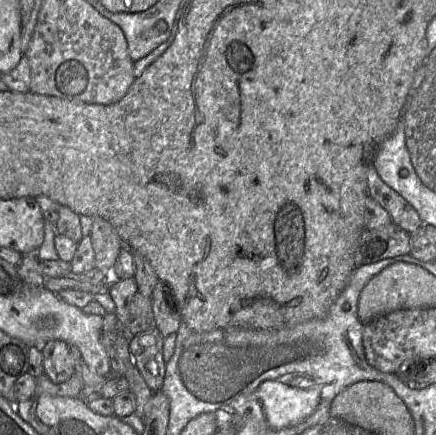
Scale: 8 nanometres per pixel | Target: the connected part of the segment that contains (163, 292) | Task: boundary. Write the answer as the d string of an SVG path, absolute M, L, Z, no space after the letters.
M158 281L153 289L152 310L155 319L155 328L165 338L178 331L181 317L178 312L170 287L162 281Z

